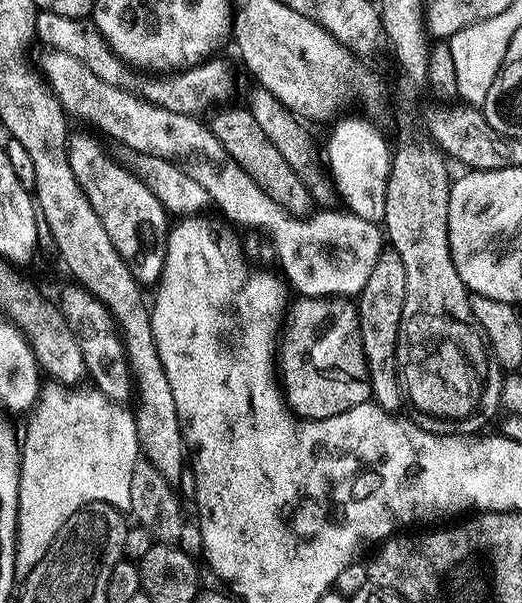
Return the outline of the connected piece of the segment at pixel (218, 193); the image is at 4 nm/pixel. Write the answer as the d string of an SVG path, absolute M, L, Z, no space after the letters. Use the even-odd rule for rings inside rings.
M48 49L42 50L42 52L41 67L39 63L40 74L53 96L61 103L61 108L65 110L66 116L73 118L74 115L85 125L93 119L88 126L95 129L97 124L101 123L96 130L102 136L110 135L115 141L114 144L129 146L139 153L153 154L155 157L165 158L167 162L175 164L187 177L198 182L211 195L216 206L219 205L225 210L226 217L231 221L230 224L242 223L245 227L253 227L257 223L258 226L259 215L256 215L256 211L260 212L262 209L274 206L271 197L267 197L267 193L263 193L263 189L259 189L259 185L255 185L255 181L251 181L251 177L247 177L247 173L233 160L231 153L227 153L227 149L223 149L223 145L213 135L212 126L205 124L204 127L199 121L200 118L183 113L173 113L170 109L149 103L137 94L129 94L127 91L120 91L115 85L107 85L107 81L99 81L99 77L95 77L95 73L91 73L91 69L87 69L87 65L83 65L76 57L71 57L67 53Z

